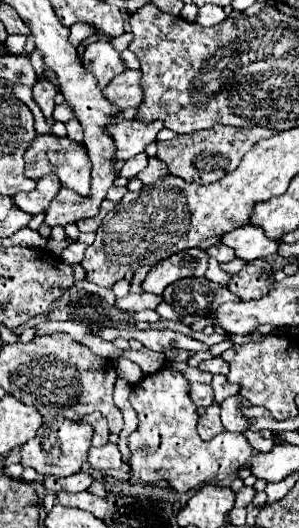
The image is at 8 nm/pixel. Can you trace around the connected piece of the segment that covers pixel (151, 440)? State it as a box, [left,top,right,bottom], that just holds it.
[127,368,253,492]

